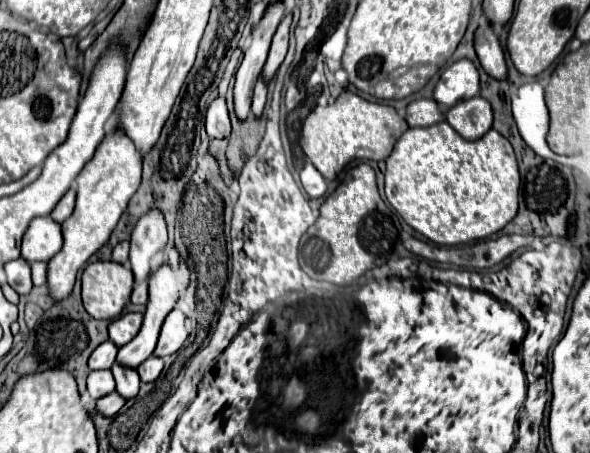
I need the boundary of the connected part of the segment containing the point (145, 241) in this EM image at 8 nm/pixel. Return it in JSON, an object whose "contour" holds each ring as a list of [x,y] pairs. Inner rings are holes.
{"contour":[[[161,210],[143,214],[131,236],[131,270],[135,280],[147,278],[153,256],[167,244],[167,224]]]}

